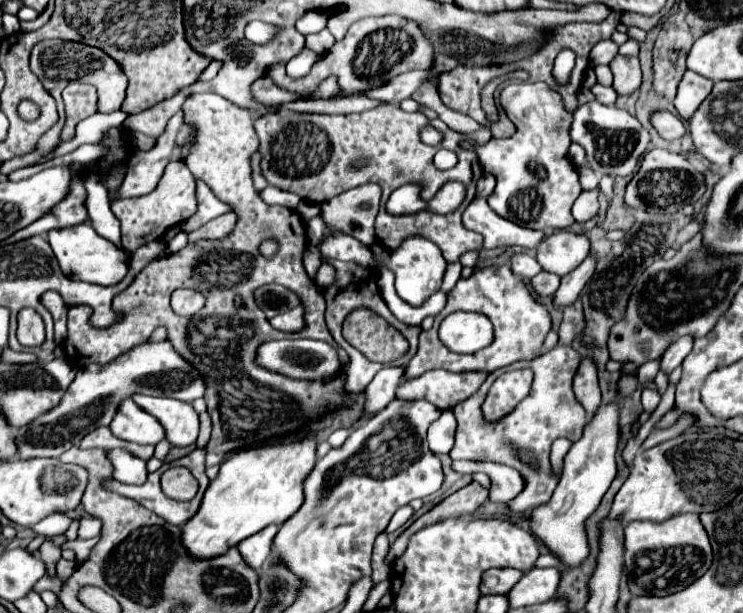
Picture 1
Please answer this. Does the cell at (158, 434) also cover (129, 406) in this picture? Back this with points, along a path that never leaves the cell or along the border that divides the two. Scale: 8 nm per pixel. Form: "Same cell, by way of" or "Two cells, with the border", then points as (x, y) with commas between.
Same cell, by way of (142, 419)

